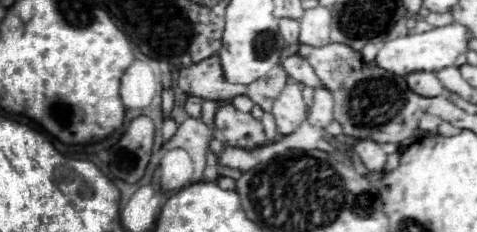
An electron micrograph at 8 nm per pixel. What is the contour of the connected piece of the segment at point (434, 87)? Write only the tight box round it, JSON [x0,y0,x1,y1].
[406,71,444,97]

